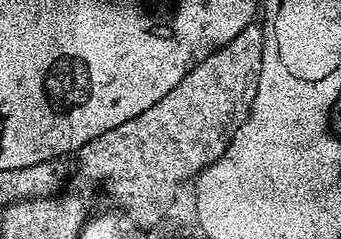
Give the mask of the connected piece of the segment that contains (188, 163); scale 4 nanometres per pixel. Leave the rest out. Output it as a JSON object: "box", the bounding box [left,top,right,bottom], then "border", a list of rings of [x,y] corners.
{"box":[77,21,267,208],"border":[[[253,21],[247,24],[247,28],[243,28],[243,32],[239,32],[239,36],[235,36],[235,40],[231,40],[223,48],[219,48],[215,52],[211,52],[211,56],[207,56],[207,60],[203,60],[195,68],[191,68],[191,72],[187,72],[187,76],[183,76],[183,80],[179,80],[179,84],[175,84],[175,88],[171,88],[171,92],[167,92],[167,96],[163,96],[163,100],[158,100],[156,104],[151,104],[151,108],[147,108],[147,112],[139,112],[139,116],[135,116],[135,120],[126,120],[125,123],[119,124],[119,128],[111,128],[111,132],[103,132],[103,136],[99,136],[95,140],[88,142],[85,147],[79,151],[79,159],[77,170],[81,173],[81,178],[85,182],[98,182],[107,193],[113,198],[121,198],[119,200],[121,206],[127,208],[159,208],[160,206],[168,206],[174,201],[173,198],[177,194],[177,189],[184,184],[185,181],[196,179],[202,170],[207,169],[211,164],[215,164],[219,160],[219,156],[223,156],[223,152],[227,152],[227,148],[233,142],[238,130],[241,129],[246,118],[249,116],[249,109],[255,100],[255,92],[259,88],[259,72],[263,68],[263,56],[267,52],[265,46],[265,38],[267,42],[267,30],[260,26],[260,21]]]}

